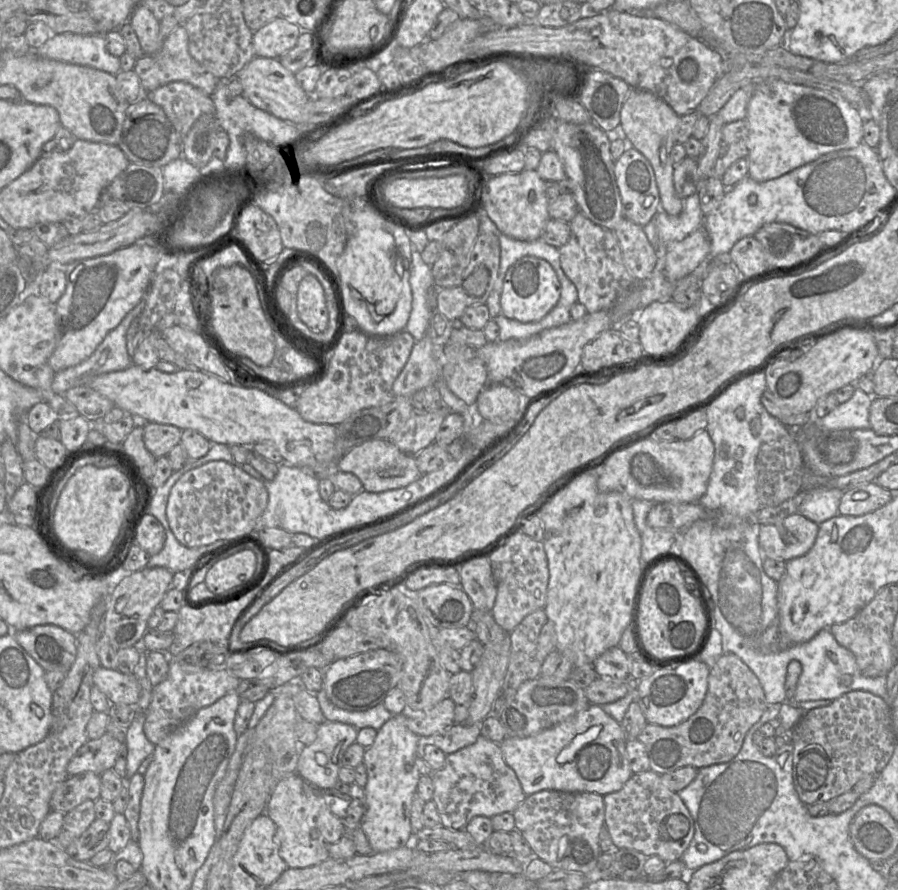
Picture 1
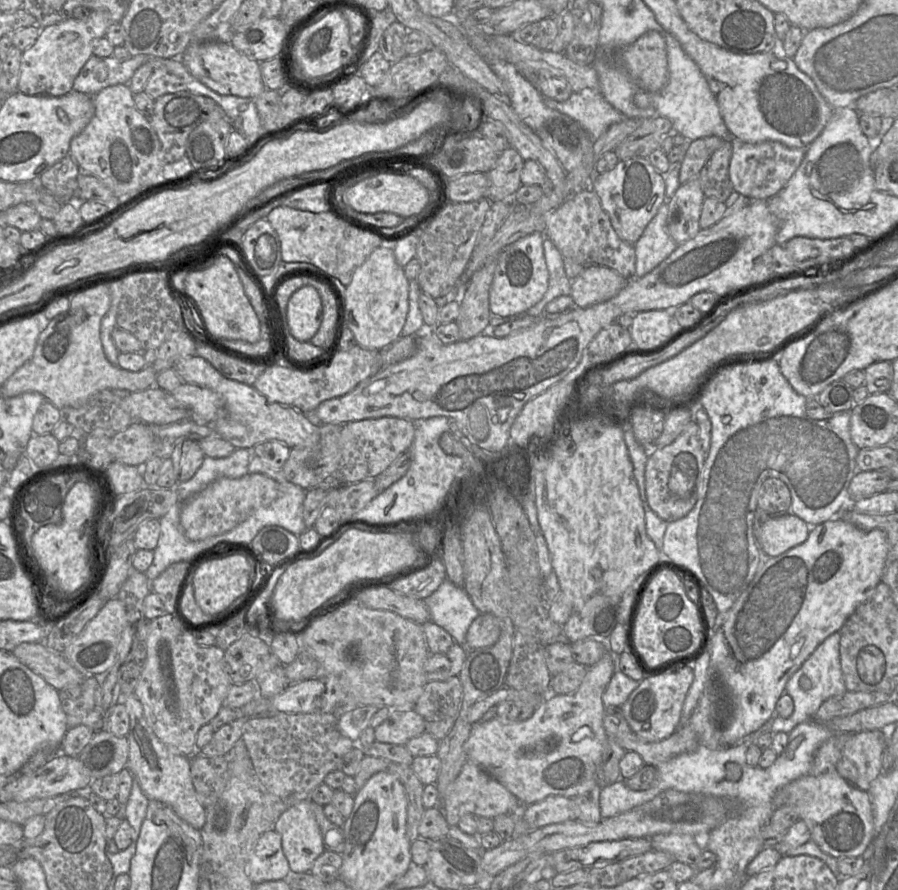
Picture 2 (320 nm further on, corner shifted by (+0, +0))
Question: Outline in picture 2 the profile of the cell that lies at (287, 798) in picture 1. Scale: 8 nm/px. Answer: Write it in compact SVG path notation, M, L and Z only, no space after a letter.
M302 800L286 809L275 822L274 830L281 836L290 871L310 872L315 859L325 851L311 800Z

